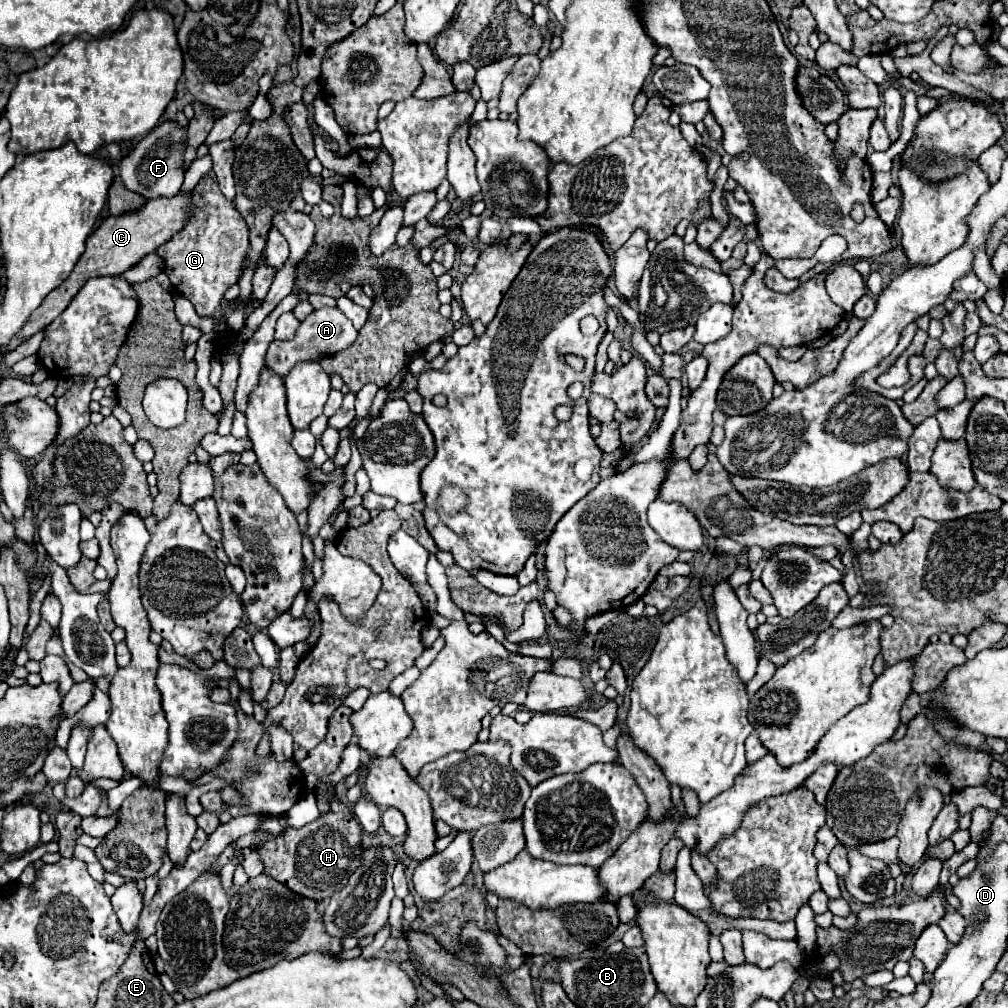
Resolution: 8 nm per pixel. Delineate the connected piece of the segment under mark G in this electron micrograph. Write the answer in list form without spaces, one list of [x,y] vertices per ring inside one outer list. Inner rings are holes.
[[[204,176],[196,190],[198,200],[192,220],[156,252],[164,260],[164,272],[172,286],[194,304],[198,316],[220,318],[220,300],[224,292],[238,282],[244,270],[246,254],[250,250],[250,232],[234,204],[222,196],[214,176]]]

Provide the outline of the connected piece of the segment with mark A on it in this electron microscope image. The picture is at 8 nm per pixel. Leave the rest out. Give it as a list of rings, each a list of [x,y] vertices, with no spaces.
[[[338,308],[314,310],[306,320],[300,322],[292,340],[274,340],[266,352],[266,366],[278,376],[286,376],[300,362],[318,362],[340,350],[346,350],[358,336],[354,324]]]

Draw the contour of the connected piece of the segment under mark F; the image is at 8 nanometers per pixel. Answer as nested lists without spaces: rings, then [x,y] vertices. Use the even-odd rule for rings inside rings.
[[[176,120],[160,122],[126,158],[118,162],[118,174],[122,176],[122,182],[126,182],[130,190],[142,194],[146,200],[158,196],[176,196],[184,182],[186,138],[188,126],[180,126]]]

